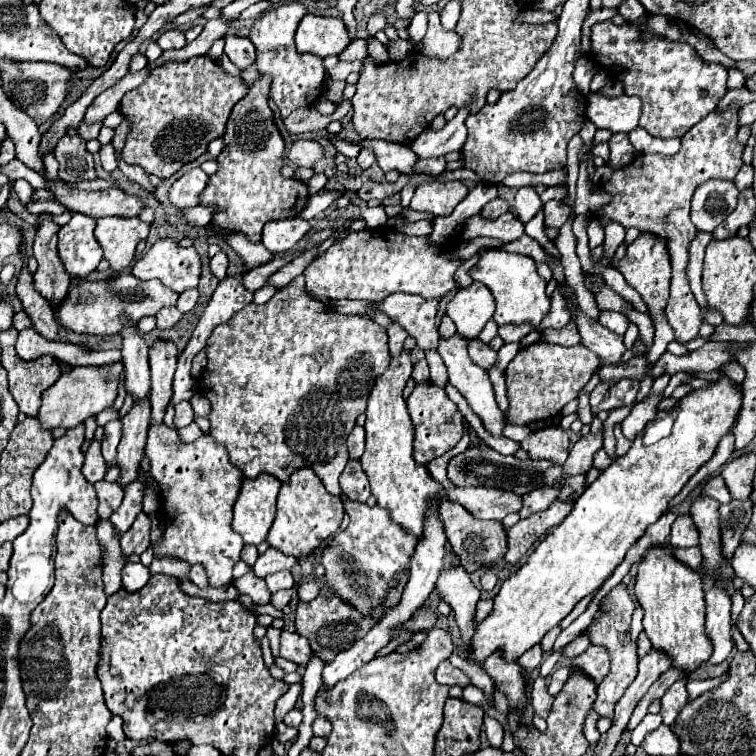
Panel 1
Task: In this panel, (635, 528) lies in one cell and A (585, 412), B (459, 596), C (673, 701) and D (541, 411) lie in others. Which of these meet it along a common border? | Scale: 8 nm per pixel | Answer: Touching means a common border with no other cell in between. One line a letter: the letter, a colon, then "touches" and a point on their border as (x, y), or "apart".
A: apart
B: touches (471, 639)
C: apart
D: apart

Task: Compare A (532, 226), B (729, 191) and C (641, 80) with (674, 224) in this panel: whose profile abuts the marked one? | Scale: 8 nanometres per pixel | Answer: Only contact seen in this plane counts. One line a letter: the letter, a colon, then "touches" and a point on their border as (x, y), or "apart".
A: apart
B: touches (694, 192)
C: touches (698, 122)

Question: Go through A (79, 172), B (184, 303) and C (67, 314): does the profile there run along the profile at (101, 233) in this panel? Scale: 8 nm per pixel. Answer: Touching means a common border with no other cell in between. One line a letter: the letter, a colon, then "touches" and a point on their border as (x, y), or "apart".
A: apart
B: apart
C: touches (116, 276)

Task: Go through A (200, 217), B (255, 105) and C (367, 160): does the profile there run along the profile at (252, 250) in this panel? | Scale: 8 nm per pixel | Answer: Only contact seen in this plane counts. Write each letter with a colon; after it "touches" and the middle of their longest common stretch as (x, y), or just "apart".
A: apart
B: touches (244, 237)
C: apart

